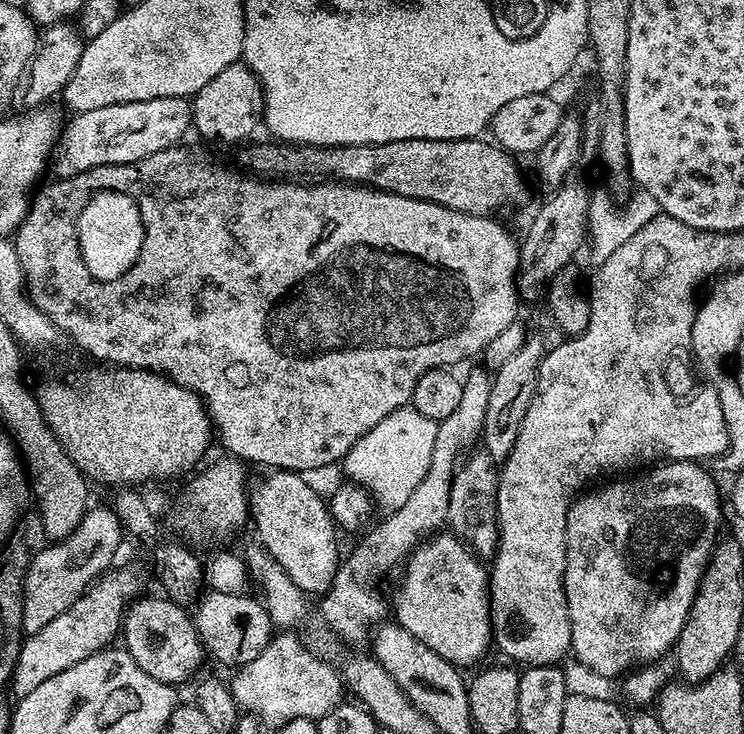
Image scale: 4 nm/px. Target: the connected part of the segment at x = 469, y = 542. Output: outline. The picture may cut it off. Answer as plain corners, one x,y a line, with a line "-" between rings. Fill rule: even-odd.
483,450
476,451
473,451
459,465
456,476
452,480
450,506
448,507
448,524
451,531
477,557
485,558
484,556
488,556
487,558
492,558
495,557
496,549
500,542
500,529
498,527
498,515
496,512
498,468
494,461
488,457
487,452

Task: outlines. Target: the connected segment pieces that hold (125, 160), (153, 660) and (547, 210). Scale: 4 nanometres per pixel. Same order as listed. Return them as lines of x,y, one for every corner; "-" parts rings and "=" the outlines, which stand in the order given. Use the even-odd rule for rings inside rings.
185,97
154,98
146,102
126,102
114,106
102,106
102,110
86,110
75,113
73,120
63,127
62,135
58,141
58,155
54,160
56,176
67,178
77,176
91,168
106,166
107,164
133,164
150,154
164,152
168,148
179,145
184,131
192,128
192,106
=
142,600
138,604
133,603
127,609
122,621
122,644
128,653
150,674
150,678
158,678
158,682
180,686
183,680
188,680
200,668
200,663
206,660
206,649
200,643
200,636
196,632
196,625
187,607
175,604
172,600
=
575,180
562,184
559,188
551,193
552,196
540,209
536,212
536,217
532,220
532,225
528,228
528,233
525,234
524,240
519,241
520,246
520,273
518,276
518,288
521,293
524,292
528,296
541,295
542,289
551,280
552,275
558,270
562,270
567,264
573,263
576,251
580,248
580,243
585,243
586,229
589,227
588,223
588,206
589,195
585,194
583,188

